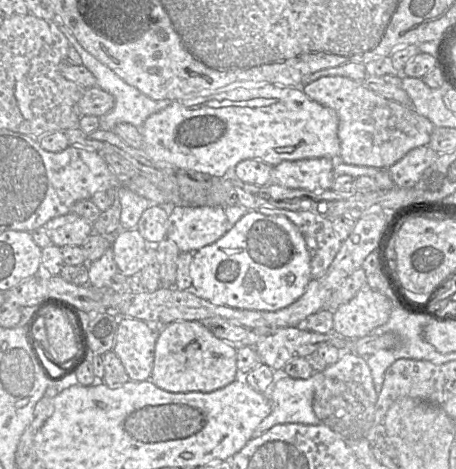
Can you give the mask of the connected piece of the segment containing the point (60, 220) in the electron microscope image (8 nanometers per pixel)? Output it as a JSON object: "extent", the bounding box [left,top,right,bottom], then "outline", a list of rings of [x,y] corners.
{"extent":[45,212,94,247],"outline":[[[72,212],[55,217],[45,225],[52,243],[58,247],[82,246],[94,233],[93,225]]]}

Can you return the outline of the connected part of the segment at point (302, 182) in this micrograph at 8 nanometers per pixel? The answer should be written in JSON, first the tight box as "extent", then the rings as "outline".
{"extent":[270,157,334,193],"outline":[[[326,157],[283,161],[272,167],[270,183],[313,193],[331,190],[334,161]]]}

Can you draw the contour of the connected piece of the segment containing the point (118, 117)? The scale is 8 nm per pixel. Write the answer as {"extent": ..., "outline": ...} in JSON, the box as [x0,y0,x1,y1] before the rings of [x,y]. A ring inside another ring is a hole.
{"extent":[54,18,164,131],"outline":[[[55,18],[54,21],[58,26],[59,30],[67,38],[70,45],[73,46],[81,56],[82,65],[84,65],[95,77],[96,86],[110,93],[115,99],[114,107],[108,113],[99,117],[101,130],[112,131],[114,127],[119,123],[128,123],[137,128],[141,128],[145,120],[150,115],[160,111],[164,107],[164,103],[157,102],[147,97],[137,88],[127,84],[120,77],[118,77],[112,70],[110,70],[107,66],[105,66],[103,63],[101,63],[95,57],[93,57],[89,52],[87,52],[62,21],[60,21],[58,18]]]}

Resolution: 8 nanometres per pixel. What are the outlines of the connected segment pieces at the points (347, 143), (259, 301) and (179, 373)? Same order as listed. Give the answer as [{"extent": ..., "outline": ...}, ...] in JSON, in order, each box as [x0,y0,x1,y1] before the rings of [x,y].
[{"extent":[302,77,435,169],"outline":[[[321,77],[302,87],[302,90],[310,99],[333,109],[337,114],[340,141],[339,159],[346,164],[388,169],[410,150],[427,145],[435,128],[428,118],[417,113],[411,106],[387,99],[367,89],[359,81],[348,77]]]},{"extent":[192,211,311,311],"outline":[[[248,211],[223,237],[194,253],[192,291],[215,304],[238,309],[276,311],[305,292],[311,277],[304,238],[284,216]]]},{"extent":[150,321,239,393],"outline":[[[176,321],[158,331],[150,380],[172,393],[212,392],[239,377],[237,349],[217,338],[199,321]]]}]

